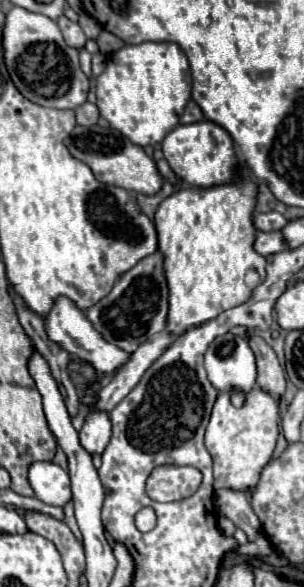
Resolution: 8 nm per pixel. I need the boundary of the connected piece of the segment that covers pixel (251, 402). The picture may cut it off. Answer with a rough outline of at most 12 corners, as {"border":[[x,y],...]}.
{"border":[[218,393],[206,427],[214,489],[252,491],[280,437],[278,403]]}

